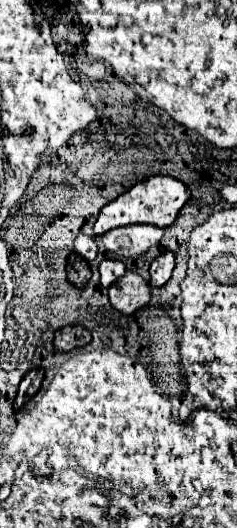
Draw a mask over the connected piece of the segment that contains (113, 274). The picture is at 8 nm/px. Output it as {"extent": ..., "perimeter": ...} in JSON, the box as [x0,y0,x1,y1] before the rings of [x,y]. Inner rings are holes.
{"extent":[100,260,126,288],"perimeter":[[[102,260],[100,264],[100,284],[102,288],[112,286],[118,278],[122,278],[126,272],[126,266],[120,260]]]}

